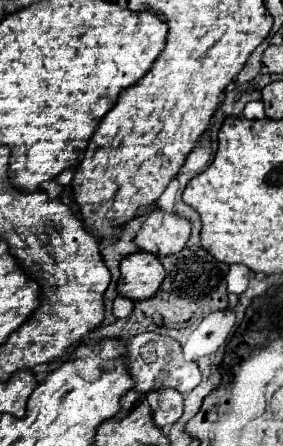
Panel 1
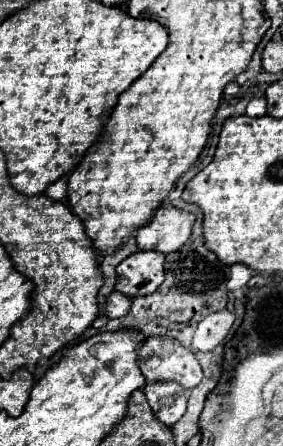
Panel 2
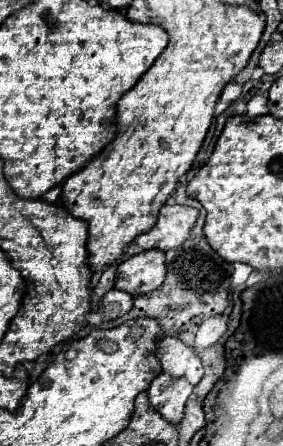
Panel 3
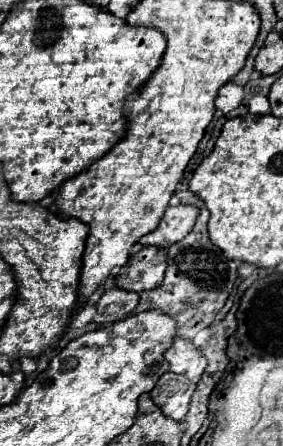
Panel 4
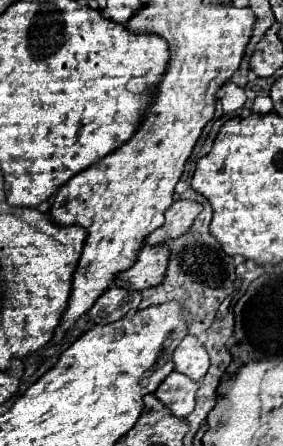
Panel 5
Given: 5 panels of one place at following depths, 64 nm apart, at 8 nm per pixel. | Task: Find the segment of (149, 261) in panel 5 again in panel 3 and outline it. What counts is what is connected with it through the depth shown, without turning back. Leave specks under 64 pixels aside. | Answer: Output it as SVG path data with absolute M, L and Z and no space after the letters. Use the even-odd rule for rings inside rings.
M144 250L130 256L116 268L116 288L132 296L156 290L166 276L166 260L162 250Z

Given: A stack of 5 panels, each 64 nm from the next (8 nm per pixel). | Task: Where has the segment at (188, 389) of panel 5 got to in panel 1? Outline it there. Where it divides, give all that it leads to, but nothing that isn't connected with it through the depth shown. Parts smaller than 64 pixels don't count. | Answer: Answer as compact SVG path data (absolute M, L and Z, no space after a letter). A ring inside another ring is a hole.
M160 388L146 394L148 404L154 414L154 422L158 428L164 428L166 424L172 426L184 412L184 396L176 392L176 388Z

